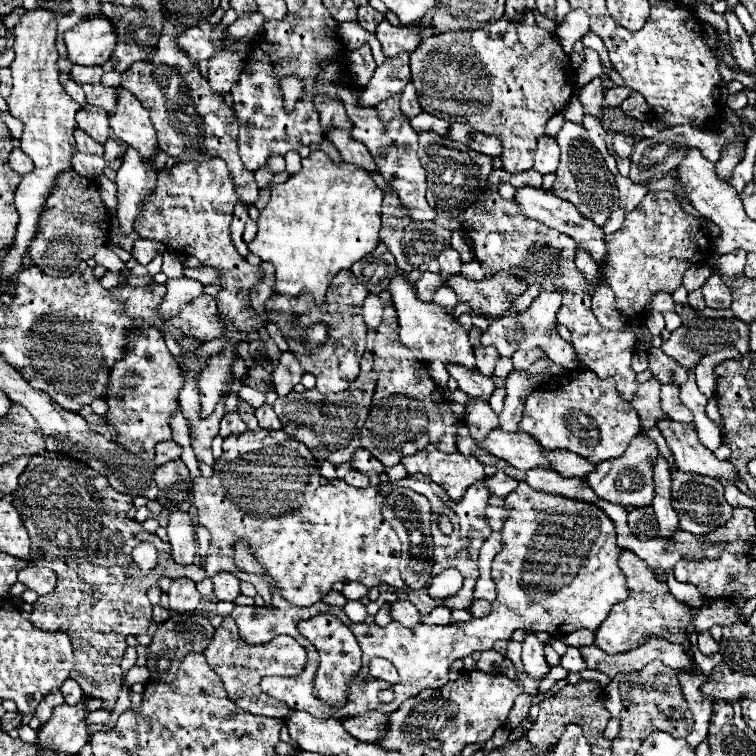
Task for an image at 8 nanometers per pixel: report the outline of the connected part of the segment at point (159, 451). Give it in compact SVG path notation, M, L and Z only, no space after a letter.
M175 440L159 442L157 448L155 448L155 460L153 460L153 464L155 466L163 466L169 460L177 460L181 456L181 452L183 452L183 448Z

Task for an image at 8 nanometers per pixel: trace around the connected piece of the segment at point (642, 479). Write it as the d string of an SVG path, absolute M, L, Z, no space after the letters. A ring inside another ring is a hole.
M637 434L629 444L627 454L613 458L613 460L607 460L607 462L601 462L599 468L595 472L591 472L591 476L587 476L587 484L595 490L595 494L599 498L603 498L607 502L621 504L625 508L649 506L653 500L651 460L655 460L655 452L657 452L657 444L651 438ZM603 464L607 464L607 466L603 466Z

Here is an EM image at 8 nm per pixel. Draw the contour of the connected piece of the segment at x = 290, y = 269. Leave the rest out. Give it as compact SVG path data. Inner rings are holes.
M315 150L303 158L303 168L297 174L291 174L289 180L273 186L269 204L261 210L257 220L259 232L249 244L249 252L275 266L275 294L299 296L301 292L309 292L321 298L325 296L325 290L339 270L349 270L353 262L361 260L377 246L381 226L381 200L383 192L371 180L367 170L345 162L335 164L325 152Z

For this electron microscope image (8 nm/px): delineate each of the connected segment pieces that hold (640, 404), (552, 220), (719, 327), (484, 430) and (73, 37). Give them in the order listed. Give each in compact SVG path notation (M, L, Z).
M651 378L639 386L639 392L635 394L635 400L631 402L631 406L639 412L643 428L653 428L657 426L661 418L669 418L661 410L659 392L661 392L661 382L657 378Z
M521 186L517 188L517 194L515 194L515 204L521 208L521 212L529 218L535 218L559 232L565 232L569 234L571 238L575 238L577 244L583 244L583 248L587 248L587 252L591 252L591 256L595 258L597 264L603 262L605 258L605 234L599 226L595 226L591 220L587 220L585 216L581 216L581 212L571 206L567 200L561 200L557 198L551 190L543 190L543 188L535 188L535 186Z
M697 318L697 324L683 324L679 330L671 332L669 340L663 342L661 350L675 358L681 366L695 368L699 360L723 348L735 348L741 356L749 354L749 326L739 318Z
M471 400L471 404L465 408L465 424L469 428L469 434L481 442L487 438L487 434L499 426L499 414L493 412L489 402L485 400Z
M95 16L79 28L65 32L67 56L73 64L105 64L115 48L115 30L107 24L105 16Z

